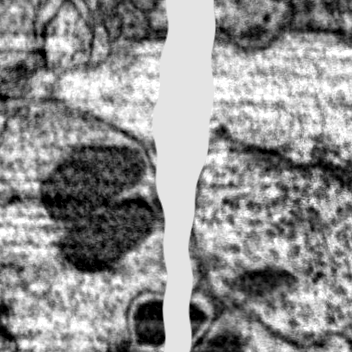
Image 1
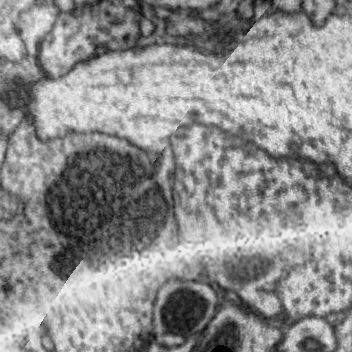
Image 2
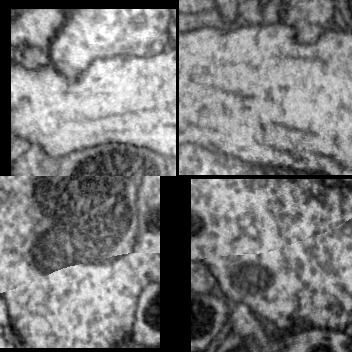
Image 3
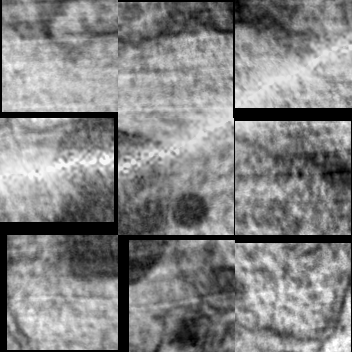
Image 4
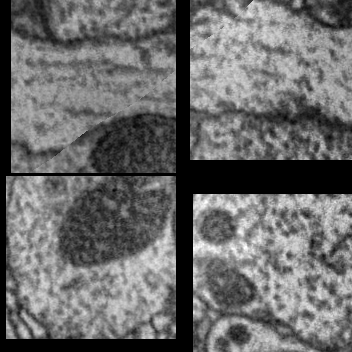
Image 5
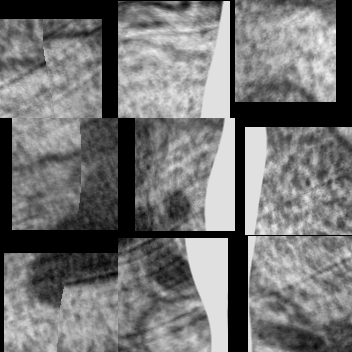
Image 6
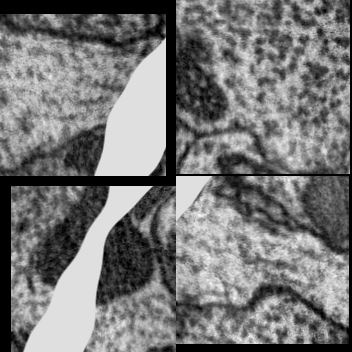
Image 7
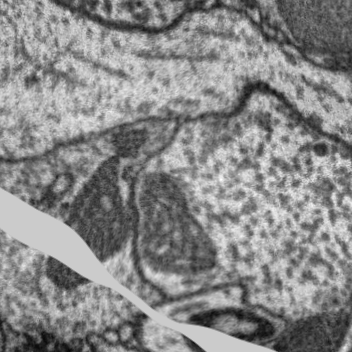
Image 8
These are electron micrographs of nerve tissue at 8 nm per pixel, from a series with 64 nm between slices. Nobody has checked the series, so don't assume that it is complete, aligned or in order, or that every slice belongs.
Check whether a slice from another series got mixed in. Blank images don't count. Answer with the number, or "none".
none

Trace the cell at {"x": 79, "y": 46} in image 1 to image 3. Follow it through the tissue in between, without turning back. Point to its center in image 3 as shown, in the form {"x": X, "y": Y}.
{"x": 140, "y": 26}

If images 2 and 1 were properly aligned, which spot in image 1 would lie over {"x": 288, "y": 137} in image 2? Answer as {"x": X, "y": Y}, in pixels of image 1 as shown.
{"x": 312, "y": 146}

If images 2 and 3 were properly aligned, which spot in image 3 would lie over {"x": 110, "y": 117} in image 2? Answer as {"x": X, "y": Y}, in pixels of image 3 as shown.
{"x": 130, "y": 125}

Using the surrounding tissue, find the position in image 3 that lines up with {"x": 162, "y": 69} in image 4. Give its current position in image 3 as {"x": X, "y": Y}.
{"x": 166, "y": 79}

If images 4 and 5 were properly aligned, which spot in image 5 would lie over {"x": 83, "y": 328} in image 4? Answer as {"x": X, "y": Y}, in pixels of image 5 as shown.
{"x": 91, "y": 308}

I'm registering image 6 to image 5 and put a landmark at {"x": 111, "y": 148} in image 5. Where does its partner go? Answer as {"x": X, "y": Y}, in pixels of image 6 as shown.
{"x": 88, "y": 149}

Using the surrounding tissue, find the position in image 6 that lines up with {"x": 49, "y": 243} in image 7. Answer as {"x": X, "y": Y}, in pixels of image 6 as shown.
{"x": 43, "y": 259}

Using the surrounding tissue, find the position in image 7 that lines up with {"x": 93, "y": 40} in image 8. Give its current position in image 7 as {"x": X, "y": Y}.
{"x": 47, "y": 54}

